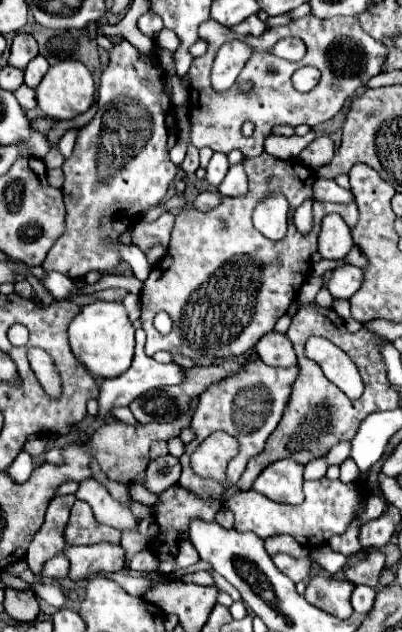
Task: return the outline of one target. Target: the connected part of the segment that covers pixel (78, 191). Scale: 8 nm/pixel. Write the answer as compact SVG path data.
M125 38L109 50L109 64L101 74L99 84L99 96L97 96L97 114L89 124L79 128L75 148L71 158L65 160L63 172L65 172L65 184L61 188L67 208L67 230L65 234L55 242L55 246L49 250L47 258L43 260L43 270L55 270L61 272L73 280L83 278L89 270L101 270L109 272L119 262L119 250L115 246L123 244L121 234L129 230L137 220L117 220L117 216L129 216L139 218L149 208L159 206L163 196L167 194L171 182L175 180L177 166L169 160L169 150L175 144L177 128L173 118L173 104L165 94L165 74L159 64L159 46L151 54L143 54L137 48L133 48Z

